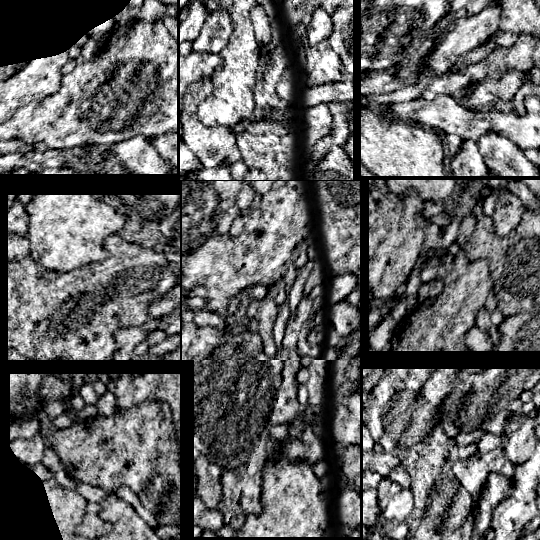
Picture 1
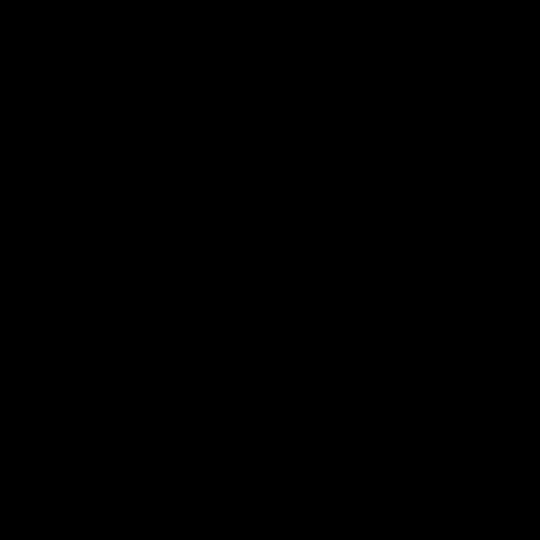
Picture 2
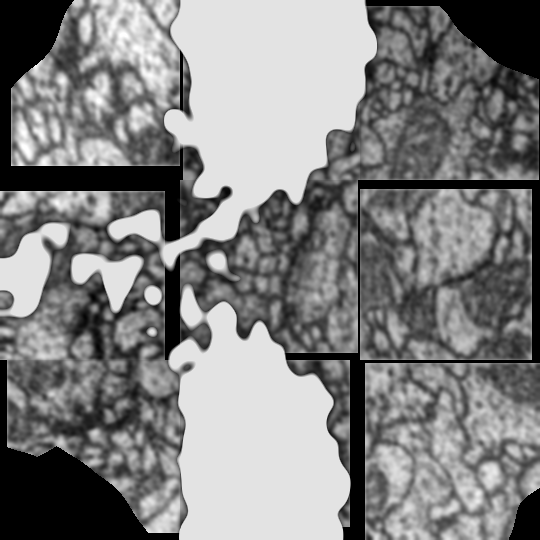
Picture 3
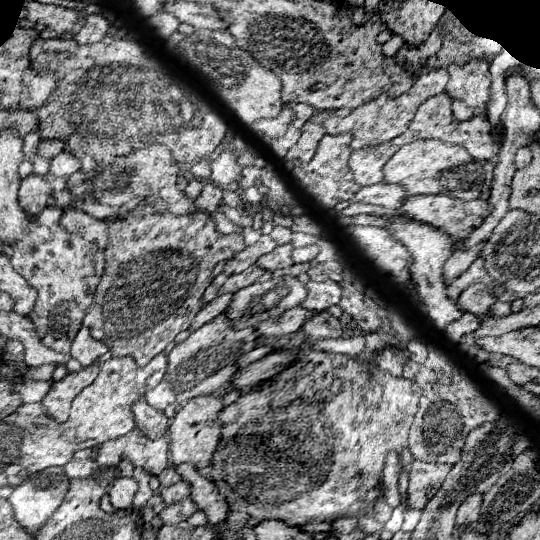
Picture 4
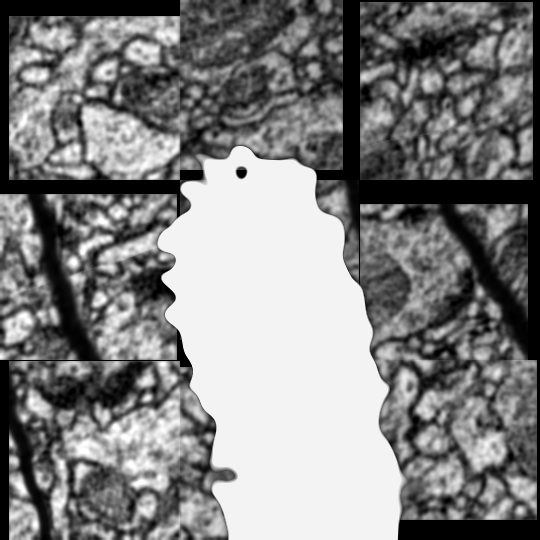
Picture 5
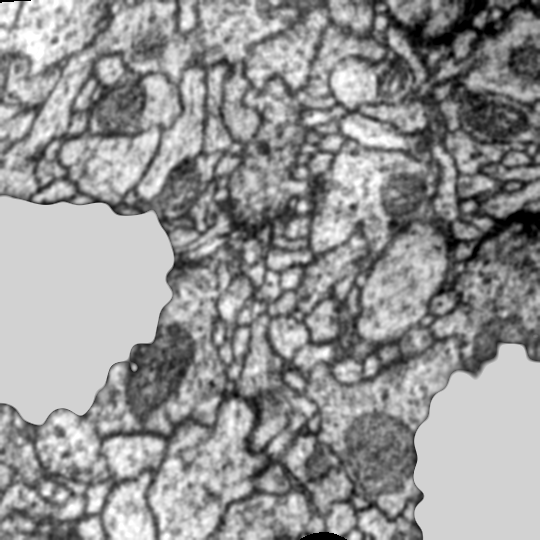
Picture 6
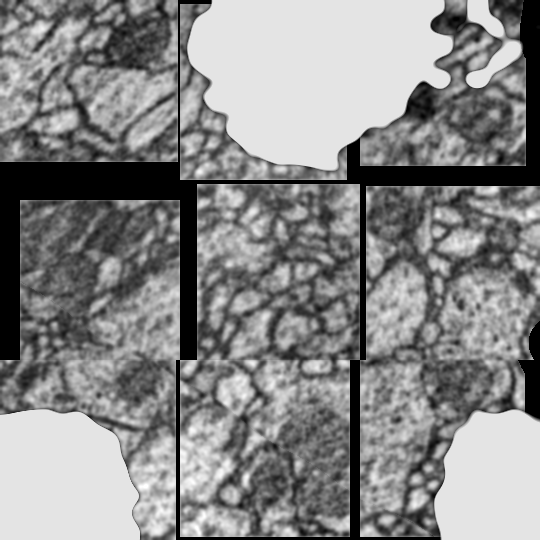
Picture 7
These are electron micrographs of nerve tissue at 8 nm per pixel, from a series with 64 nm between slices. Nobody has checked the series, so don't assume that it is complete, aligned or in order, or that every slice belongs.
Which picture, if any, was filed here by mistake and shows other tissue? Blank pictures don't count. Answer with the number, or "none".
none

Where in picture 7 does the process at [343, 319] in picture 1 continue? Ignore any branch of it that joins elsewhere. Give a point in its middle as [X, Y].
[320, 365]

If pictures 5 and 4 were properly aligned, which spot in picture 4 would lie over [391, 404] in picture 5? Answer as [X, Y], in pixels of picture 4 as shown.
[140, 378]

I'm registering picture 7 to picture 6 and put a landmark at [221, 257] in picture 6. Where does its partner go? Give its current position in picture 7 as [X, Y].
[219, 237]

